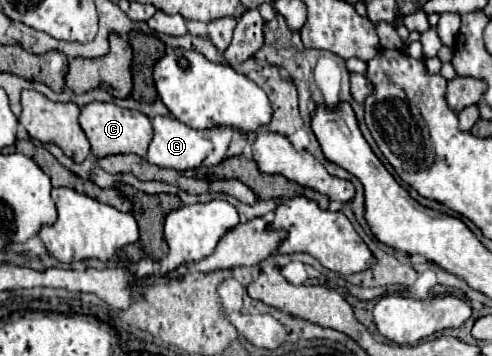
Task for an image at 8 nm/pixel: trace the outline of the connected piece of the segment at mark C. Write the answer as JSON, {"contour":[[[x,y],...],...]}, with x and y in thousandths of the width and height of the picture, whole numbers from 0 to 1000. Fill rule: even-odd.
{"contour":[[[207,284],[179,289],[175,301],[167,301],[163,351],[187,407],[191,441],[211,441],[232,430],[276,430],[293,441],[297,413],[305,407],[309,390],[309,346],[293,317],[272,306],[248,306],[232,289],[207,289]]]}

